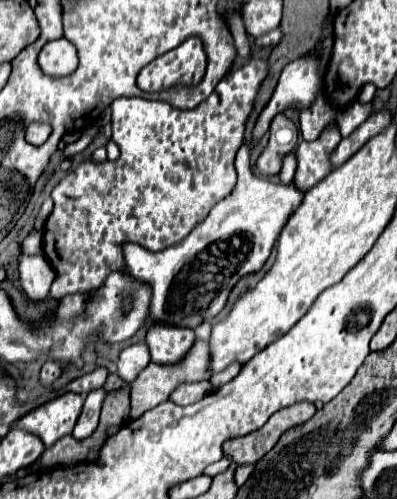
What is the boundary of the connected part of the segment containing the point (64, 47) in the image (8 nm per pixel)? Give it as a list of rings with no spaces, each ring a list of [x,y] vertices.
[[[54,39],[48,41],[40,55],[38,55],[38,65],[44,75],[50,77],[64,77],[78,67],[78,53],[76,47],[68,39]]]

